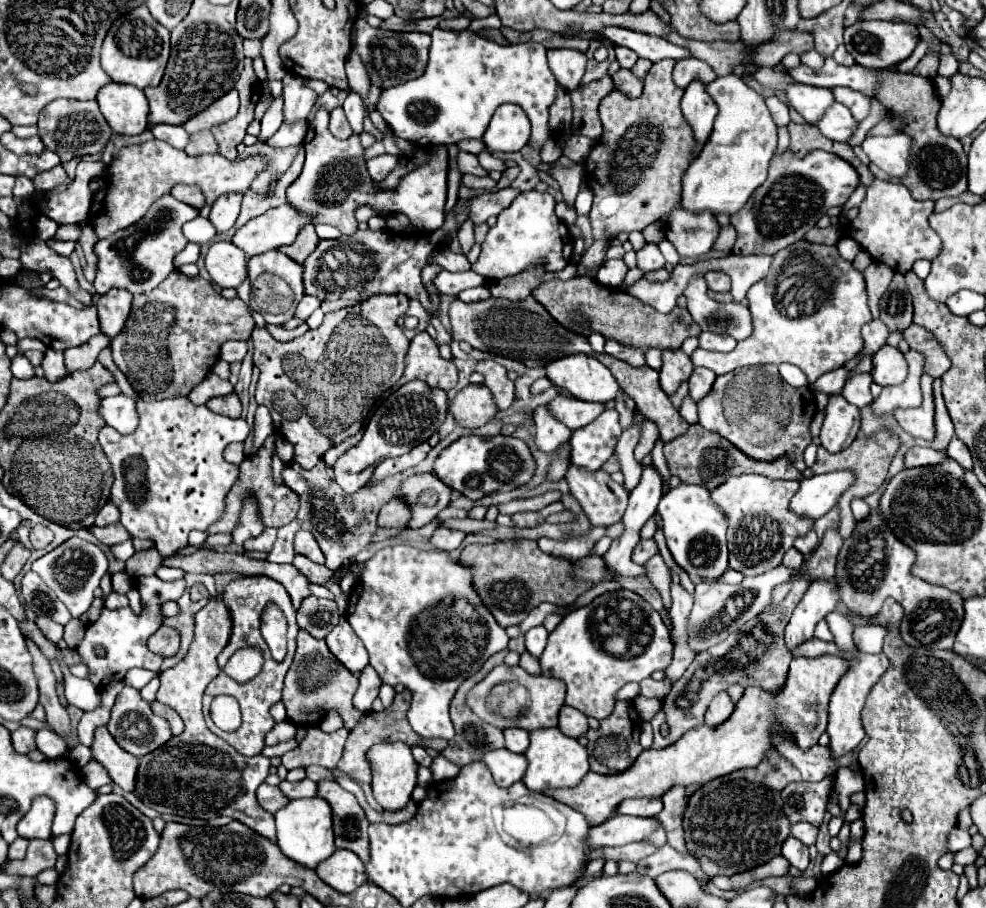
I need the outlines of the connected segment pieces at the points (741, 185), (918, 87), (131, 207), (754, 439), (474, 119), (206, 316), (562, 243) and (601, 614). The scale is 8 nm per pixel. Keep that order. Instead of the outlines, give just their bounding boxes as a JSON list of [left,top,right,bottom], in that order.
[[681,74,777,214],[875,70,967,200],[89,140,269,238],[699,366,817,470],[377,28,559,150],[111,270,255,400],[471,192,573,280],[539,590,673,720]]

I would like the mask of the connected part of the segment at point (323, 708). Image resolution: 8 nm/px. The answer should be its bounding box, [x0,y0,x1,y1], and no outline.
[281,630,365,730]

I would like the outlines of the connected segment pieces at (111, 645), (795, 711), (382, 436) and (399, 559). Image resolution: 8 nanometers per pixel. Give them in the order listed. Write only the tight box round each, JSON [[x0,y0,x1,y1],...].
[[77,576,185,688],[547,654,849,826],[333,380,447,492],[347,546,509,738]]

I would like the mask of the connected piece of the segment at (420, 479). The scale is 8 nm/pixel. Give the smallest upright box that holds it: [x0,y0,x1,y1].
[401,474,451,528]

